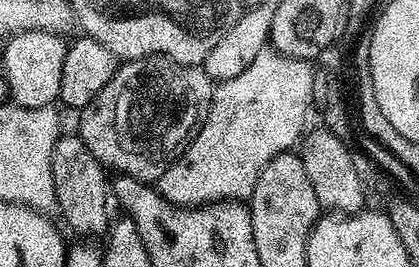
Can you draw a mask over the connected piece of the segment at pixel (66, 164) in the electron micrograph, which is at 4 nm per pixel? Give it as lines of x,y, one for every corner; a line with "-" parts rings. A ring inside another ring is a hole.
63,134
56,140
51,155
51,173
56,207
58,211
61,210
66,222
82,237
97,238
95,236
101,233
104,235
111,222
107,212
109,180
108,177
105,178
107,174
103,166
93,158
89,148
77,134

